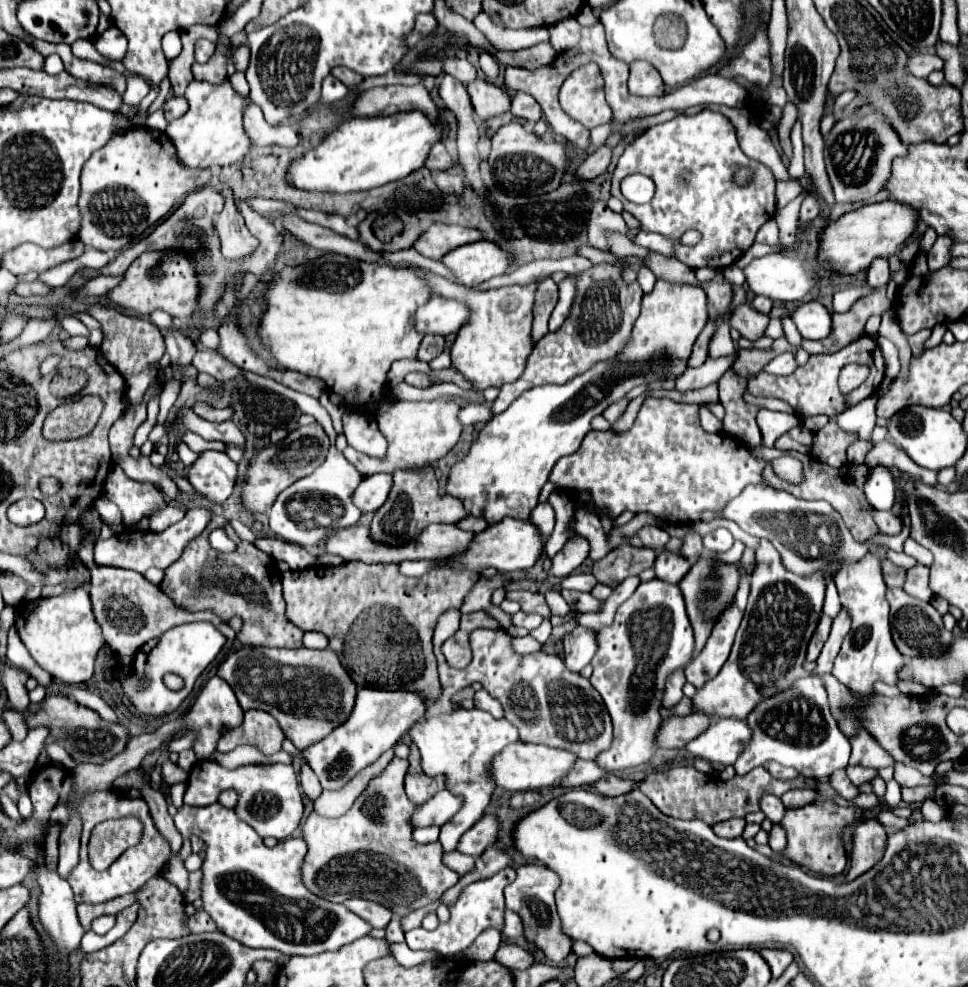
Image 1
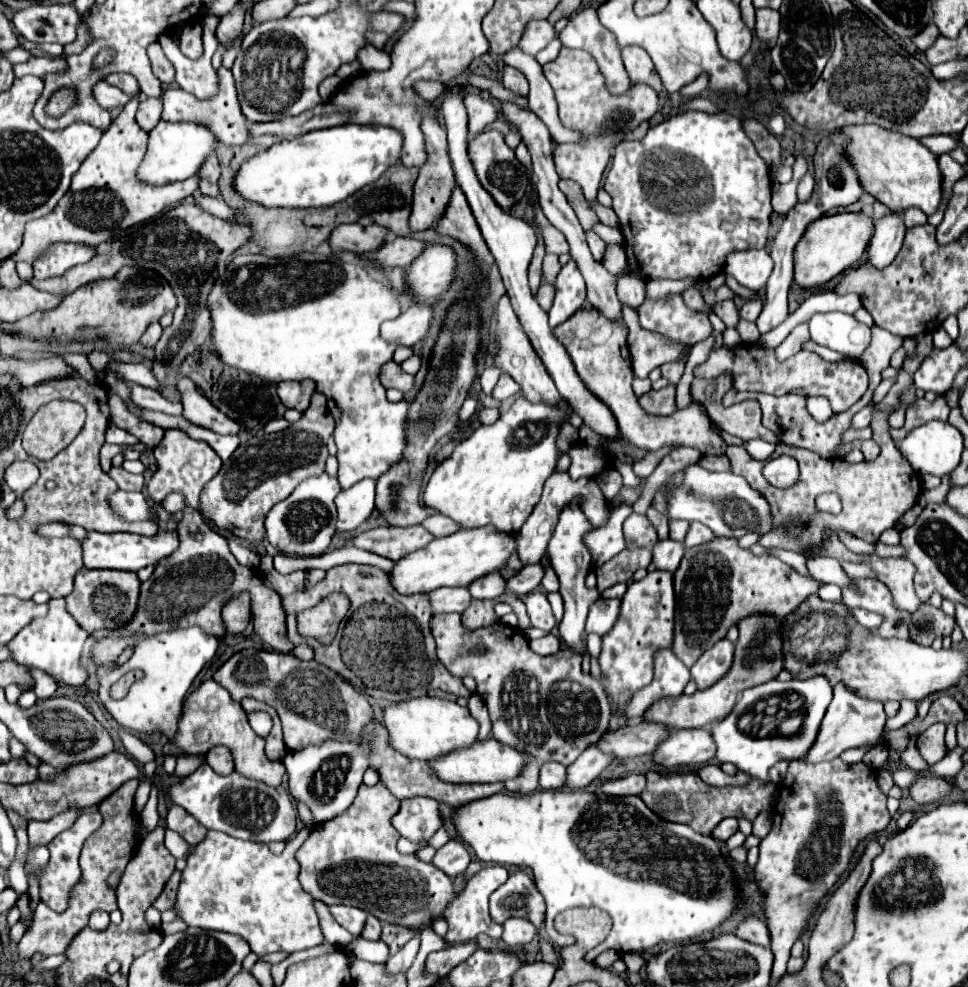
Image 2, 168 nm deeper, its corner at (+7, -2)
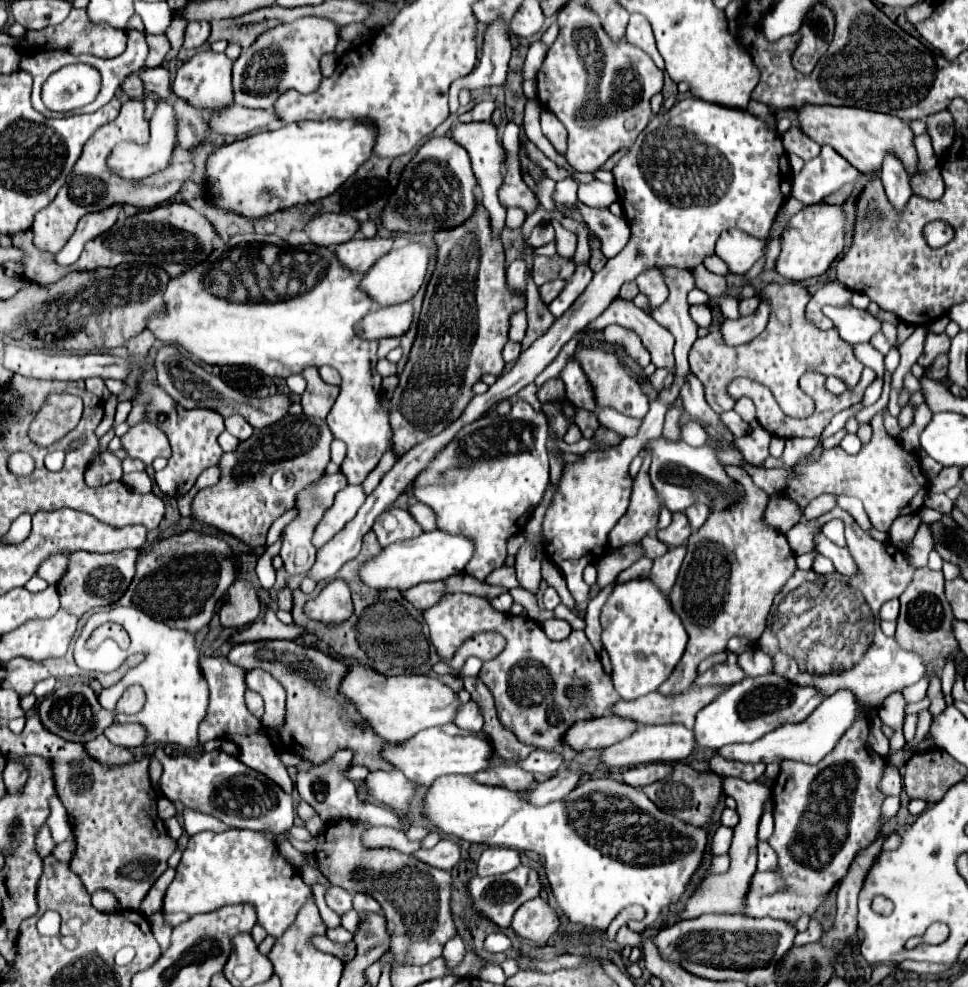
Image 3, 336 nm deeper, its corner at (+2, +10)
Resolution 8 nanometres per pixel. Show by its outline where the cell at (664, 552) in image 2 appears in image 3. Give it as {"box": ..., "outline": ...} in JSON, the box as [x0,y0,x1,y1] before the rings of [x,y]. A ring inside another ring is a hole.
{"box":[657,512,691,546],"outline":[[[683,512],[673,514],[671,524],[657,532],[657,538],[667,546],[681,546],[687,542],[689,536],[691,536],[691,524]]]}

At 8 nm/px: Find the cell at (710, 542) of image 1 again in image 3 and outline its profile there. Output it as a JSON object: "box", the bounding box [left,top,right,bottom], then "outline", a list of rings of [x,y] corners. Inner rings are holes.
{"box":[685,504,709,530],"outline":[[[691,504],[691,506],[685,510],[685,514],[687,514],[693,530],[699,530],[699,528],[703,526],[703,522],[707,520],[707,516],[709,516],[709,508],[707,508],[705,504]]]}

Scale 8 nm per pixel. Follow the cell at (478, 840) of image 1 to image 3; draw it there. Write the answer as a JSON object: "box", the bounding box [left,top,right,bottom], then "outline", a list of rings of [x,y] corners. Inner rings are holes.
{"box":[411,838,461,872],"outline":[[[445,838],[435,848],[431,848],[431,850],[419,848],[411,856],[415,860],[427,864],[427,866],[433,866],[433,868],[439,868],[439,870],[447,870],[449,872],[459,862],[461,852],[459,852],[459,846],[455,842],[451,842],[451,840]]]}

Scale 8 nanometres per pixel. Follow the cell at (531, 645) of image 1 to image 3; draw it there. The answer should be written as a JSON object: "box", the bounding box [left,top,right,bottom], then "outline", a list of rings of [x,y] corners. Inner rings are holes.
{"box":[543,618,571,640],"outline":[[[551,618],[551,620],[545,620],[545,622],[543,622],[543,632],[545,632],[551,640],[565,640],[565,638],[571,634],[571,626],[569,626],[565,620]]]}

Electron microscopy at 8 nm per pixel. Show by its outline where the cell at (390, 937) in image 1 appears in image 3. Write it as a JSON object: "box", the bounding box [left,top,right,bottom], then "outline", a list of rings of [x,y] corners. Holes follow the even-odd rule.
{"box":[353,892,381,914],"outline":[[[361,892],[353,894],[353,908],[359,914],[363,914],[363,912],[381,912],[379,902],[375,898],[371,898],[369,894],[361,894]]]}

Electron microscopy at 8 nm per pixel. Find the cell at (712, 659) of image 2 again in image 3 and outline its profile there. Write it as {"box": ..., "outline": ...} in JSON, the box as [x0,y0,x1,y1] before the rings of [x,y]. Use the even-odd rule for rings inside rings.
{"box":[695,652,745,686],"outline":[[[729,652],[729,658],[723,664],[711,668],[703,676],[697,676],[695,684],[697,686],[733,686],[733,684],[741,682],[743,678],[745,678],[745,674],[737,666],[737,654]]]}

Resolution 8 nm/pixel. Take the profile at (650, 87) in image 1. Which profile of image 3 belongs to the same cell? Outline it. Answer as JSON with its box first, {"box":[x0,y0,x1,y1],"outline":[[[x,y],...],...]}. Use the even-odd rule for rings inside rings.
{"box":[625,14,663,68],"outline":[[[631,14],[629,24],[627,24],[625,38],[627,38],[631,44],[637,44],[639,48],[643,48],[643,50],[651,56],[651,60],[657,64],[657,68],[663,68],[663,58],[661,58],[661,54],[657,52],[655,38],[653,38],[653,30],[651,30],[651,26],[649,26],[649,20],[645,20],[645,16],[641,16],[641,14]]]}

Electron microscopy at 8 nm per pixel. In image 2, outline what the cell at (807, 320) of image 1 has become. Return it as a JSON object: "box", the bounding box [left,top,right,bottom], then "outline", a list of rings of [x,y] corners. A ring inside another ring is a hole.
{"box":[808,312,872,358],"outline":[[[844,312],[814,314],[808,322],[808,328],[810,338],[816,344],[828,346],[830,350],[850,358],[860,358],[872,340],[870,328]]]}

